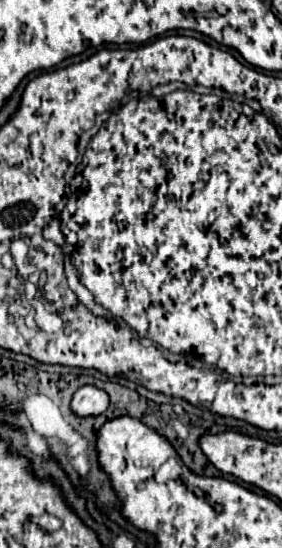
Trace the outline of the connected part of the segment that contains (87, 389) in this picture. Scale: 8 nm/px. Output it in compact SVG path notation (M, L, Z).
M85 385L73 393L71 399L71 411L77 417L89 417L89 415L101 415L109 405L109 395L93 385Z

